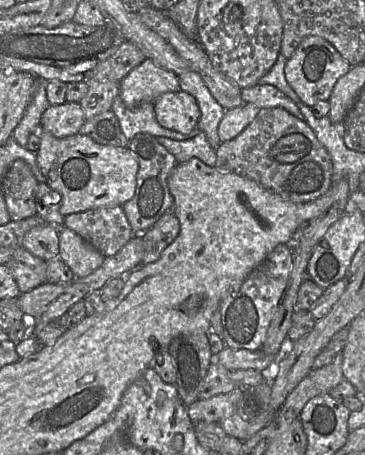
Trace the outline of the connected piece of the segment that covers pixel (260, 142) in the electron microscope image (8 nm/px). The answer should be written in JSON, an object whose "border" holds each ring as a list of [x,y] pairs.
{"border":[[[280,107],[261,109],[238,136],[221,142],[216,150],[216,167],[251,179],[294,203],[318,199],[332,185],[333,163],[328,151],[304,120]]]}

